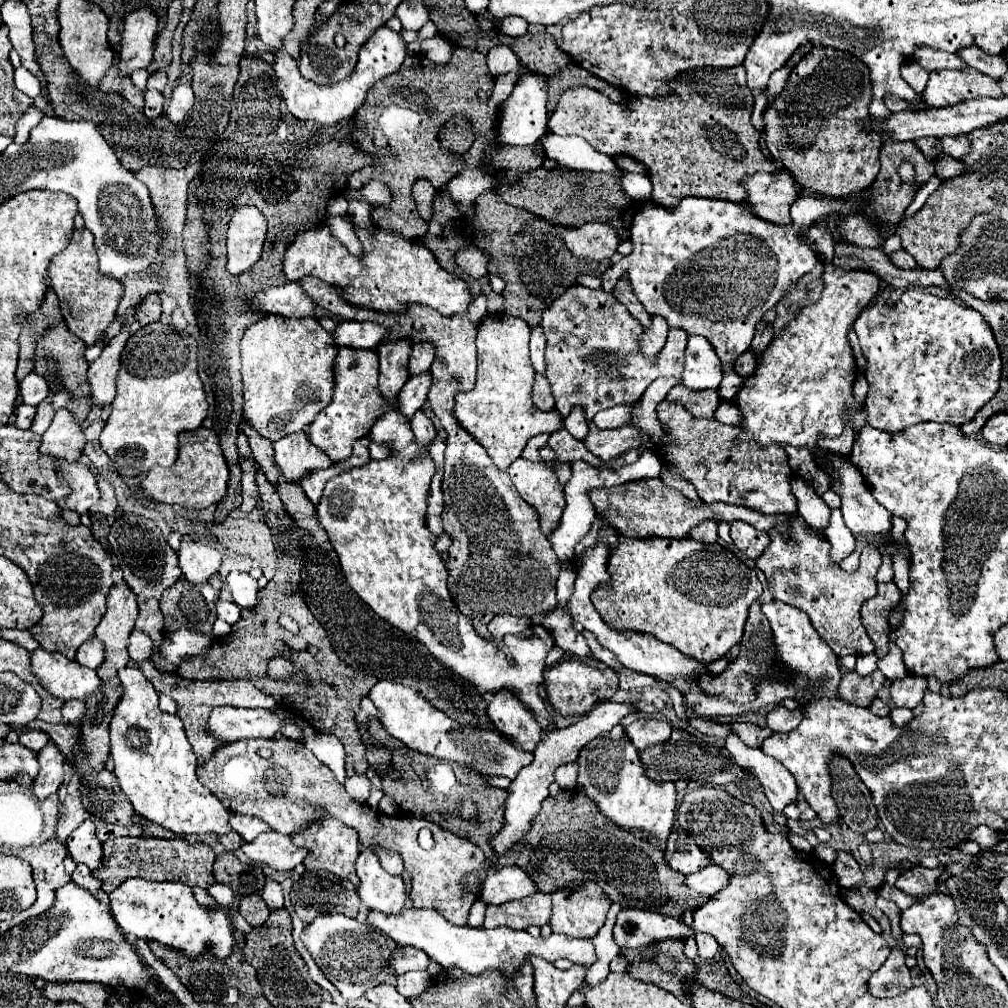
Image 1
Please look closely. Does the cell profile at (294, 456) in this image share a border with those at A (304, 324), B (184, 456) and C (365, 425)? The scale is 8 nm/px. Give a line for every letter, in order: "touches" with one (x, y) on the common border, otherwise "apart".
A: touches (288, 434)
B: apart
C: touches (318, 448)

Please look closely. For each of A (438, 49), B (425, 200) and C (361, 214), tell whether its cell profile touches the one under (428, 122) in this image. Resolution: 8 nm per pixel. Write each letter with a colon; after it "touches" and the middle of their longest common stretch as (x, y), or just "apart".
A: touches (438, 63)
B: touches (413, 196)
C: touches (371, 215)

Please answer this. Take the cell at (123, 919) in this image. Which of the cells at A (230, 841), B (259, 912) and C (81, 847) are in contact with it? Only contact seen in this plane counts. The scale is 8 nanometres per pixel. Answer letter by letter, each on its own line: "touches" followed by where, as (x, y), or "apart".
A: apart
B: touches (245, 918)
C: apart

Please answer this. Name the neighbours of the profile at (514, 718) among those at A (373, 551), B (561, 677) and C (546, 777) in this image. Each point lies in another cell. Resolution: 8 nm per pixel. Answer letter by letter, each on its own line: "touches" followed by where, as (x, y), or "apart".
A: touches (518, 700)
B: apart
C: touches (539, 741)

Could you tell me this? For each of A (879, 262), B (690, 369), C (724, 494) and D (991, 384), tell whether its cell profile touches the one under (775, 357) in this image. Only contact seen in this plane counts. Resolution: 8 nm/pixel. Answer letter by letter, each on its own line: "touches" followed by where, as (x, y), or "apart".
A: touches (856, 269)
B: apart
C: touches (755, 439)
D: touches (858, 316)

